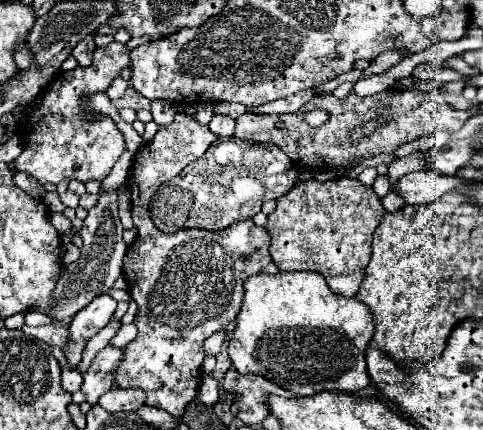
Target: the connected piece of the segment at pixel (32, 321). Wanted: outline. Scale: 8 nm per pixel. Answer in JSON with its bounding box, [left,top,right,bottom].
[25,311,56,326]

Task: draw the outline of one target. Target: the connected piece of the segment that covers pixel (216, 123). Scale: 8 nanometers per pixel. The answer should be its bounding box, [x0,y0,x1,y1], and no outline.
[208,115,234,139]

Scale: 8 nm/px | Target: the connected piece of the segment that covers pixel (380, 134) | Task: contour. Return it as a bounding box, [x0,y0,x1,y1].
[236,89,466,171]

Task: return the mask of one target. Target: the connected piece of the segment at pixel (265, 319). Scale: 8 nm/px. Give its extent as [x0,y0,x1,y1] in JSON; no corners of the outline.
[228,273,374,395]

